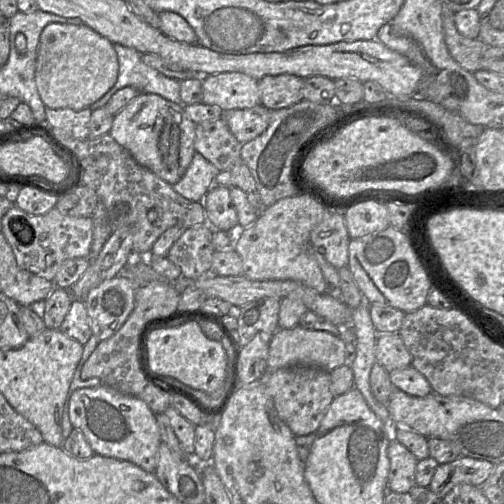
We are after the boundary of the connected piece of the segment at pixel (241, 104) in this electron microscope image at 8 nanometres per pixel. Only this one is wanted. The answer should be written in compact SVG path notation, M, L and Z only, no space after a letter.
M223 72L209 75L202 81L202 103L217 105L223 111L247 109L260 105L258 81L240 72Z

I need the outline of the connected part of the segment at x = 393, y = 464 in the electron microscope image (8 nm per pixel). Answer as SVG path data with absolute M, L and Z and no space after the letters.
M395 439L390 441L387 453L390 460L388 491L409 492L416 485L417 458Z

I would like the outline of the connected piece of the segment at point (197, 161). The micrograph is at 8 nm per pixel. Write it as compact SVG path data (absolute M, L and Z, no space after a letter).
M195 152L185 174L172 187L184 198L201 202L214 185L214 179L218 173L220 171L213 164L200 153Z

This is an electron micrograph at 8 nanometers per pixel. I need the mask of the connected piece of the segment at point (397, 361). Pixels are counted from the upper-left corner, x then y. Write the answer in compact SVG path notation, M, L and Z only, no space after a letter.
M378 333L375 355L377 362L389 373L412 363L412 356L399 333Z

